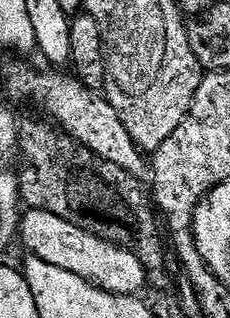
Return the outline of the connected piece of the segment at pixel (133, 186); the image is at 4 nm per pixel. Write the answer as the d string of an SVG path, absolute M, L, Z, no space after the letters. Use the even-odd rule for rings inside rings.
M46 119L26 121L17 126L17 152L22 157L22 169L17 170L18 196L26 209L49 211L76 223L84 231L117 245L131 249L146 268L151 286L162 289L166 285L166 257L162 254L164 237L158 234L160 217L152 204L149 192L142 190L143 182L128 175L116 163L100 159L86 145L63 133Z

